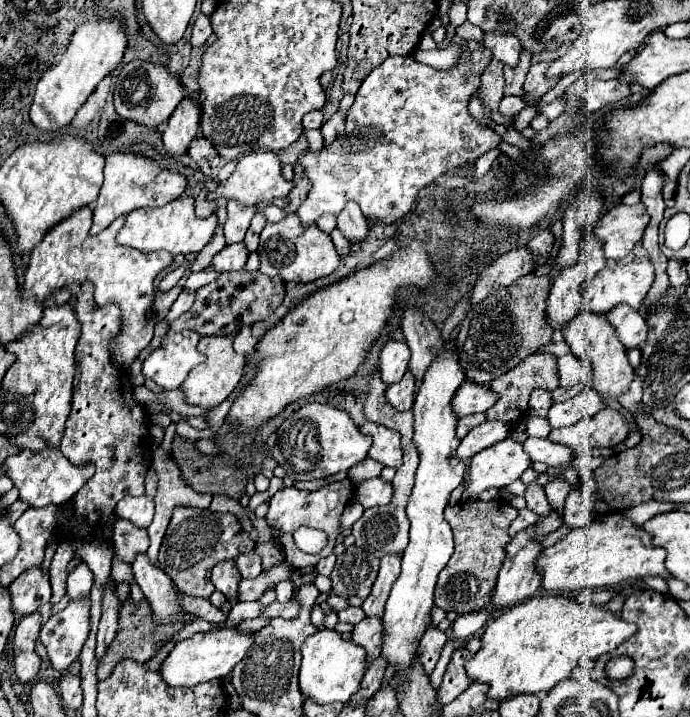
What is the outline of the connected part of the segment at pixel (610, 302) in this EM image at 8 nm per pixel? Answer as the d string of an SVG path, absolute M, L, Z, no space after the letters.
M637 246L635 248L635 260L627 266L613 266L613 268L605 268L601 270L593 280L587 280L581 286L581 302L583 308L589 308L601 316L605 316L609 310L613 310L619 304L629 304L631 308L641 308L641 300L645 298L649 286L653 282L653 266L651 262L647 262L647 254L643 254L643 248Z

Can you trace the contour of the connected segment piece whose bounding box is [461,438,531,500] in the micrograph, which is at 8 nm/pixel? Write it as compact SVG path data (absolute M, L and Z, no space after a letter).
M511 438L481 450L473 456L473 462L469 462L469 476L465 480L461 500L477 500L485 490L513 484L529 468L529 464L531 460L523 452L523 446Z

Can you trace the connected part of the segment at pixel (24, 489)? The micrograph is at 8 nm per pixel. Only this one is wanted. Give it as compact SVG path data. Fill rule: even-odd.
M57 448L45 450L43 454L19 452L9 456L3 464L3 474L13 480L13 486L19 490L19 500L27 502L31 508L43 508L47 504L63 504L75 492L79 492L85 482L93 476L93 466L73 466Z

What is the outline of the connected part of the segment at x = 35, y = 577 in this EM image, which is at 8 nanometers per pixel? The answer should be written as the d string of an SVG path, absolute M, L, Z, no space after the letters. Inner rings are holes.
M27 570L9 586L11 608L17 616L33 614L41 604L47 604L51 598L49 576L43 570Z

